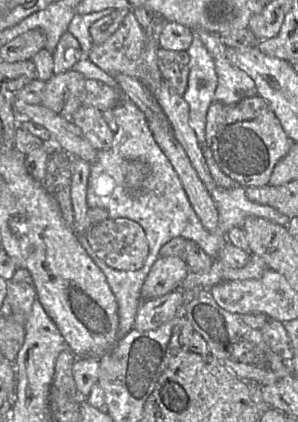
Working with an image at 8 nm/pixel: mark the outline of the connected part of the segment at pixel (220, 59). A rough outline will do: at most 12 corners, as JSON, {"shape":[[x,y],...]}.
{"shape":[[199,33],[215,64],[214,101],[232,106],[256,95],[254,81],[229,61],[220,36]]}

